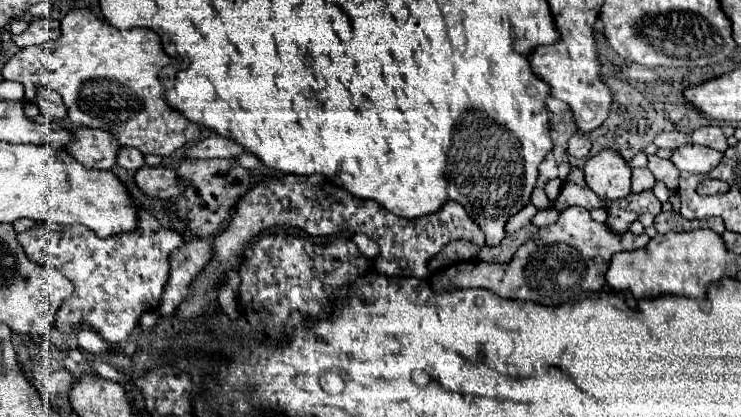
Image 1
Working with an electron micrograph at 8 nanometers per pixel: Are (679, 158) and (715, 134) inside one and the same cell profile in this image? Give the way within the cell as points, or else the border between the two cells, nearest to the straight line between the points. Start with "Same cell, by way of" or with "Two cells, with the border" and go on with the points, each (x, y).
Two cells, with the border (691, 142), (700, 144), (701, 146), (708, 146), (714, 148), (715, 150), (718, 150), (719, 152), (724, 153)

